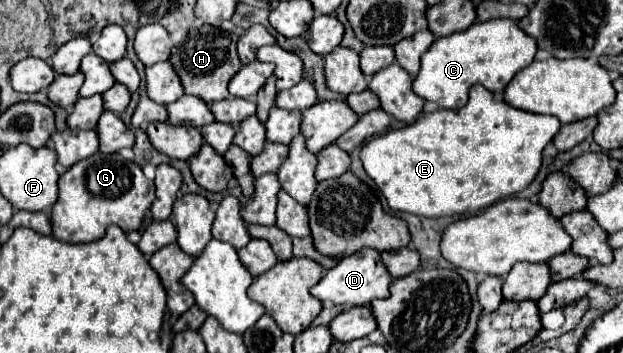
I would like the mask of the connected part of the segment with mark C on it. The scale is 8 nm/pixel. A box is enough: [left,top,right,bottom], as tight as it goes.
[414,18,538,110]

